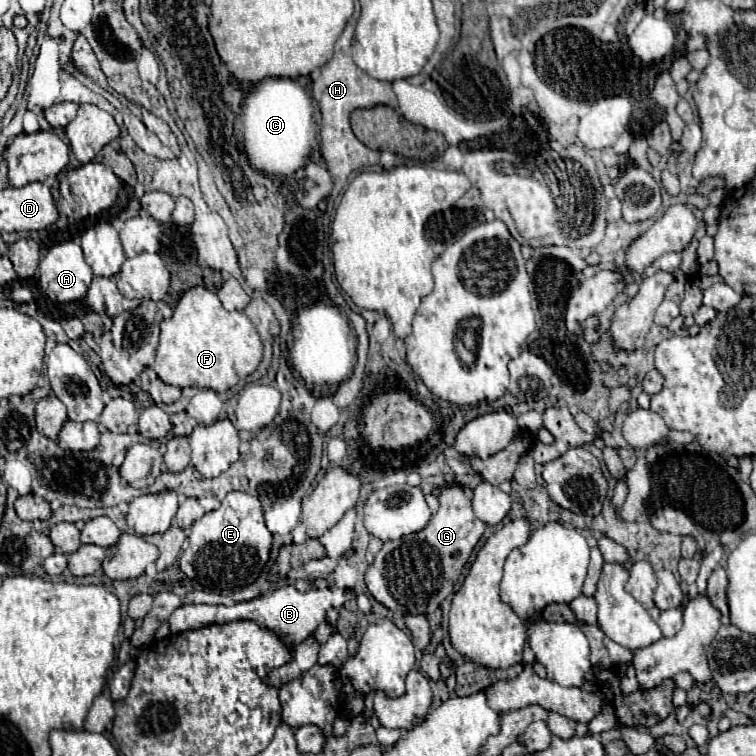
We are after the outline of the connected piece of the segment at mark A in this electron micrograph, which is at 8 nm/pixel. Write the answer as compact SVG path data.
M64 241L54 245L40 261L40 287L58 303L86 297L92 281L92 269L82 257L80 243Z

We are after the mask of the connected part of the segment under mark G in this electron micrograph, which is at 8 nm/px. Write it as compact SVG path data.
M444 487L438 499L440 509L432 515L430 523L418 533L386 541L366 571L368 591L378 603L394 613L432 615L440 609L442 601L454 591L464 563L486 529L486 525L472 513L470 497L462 487Z

